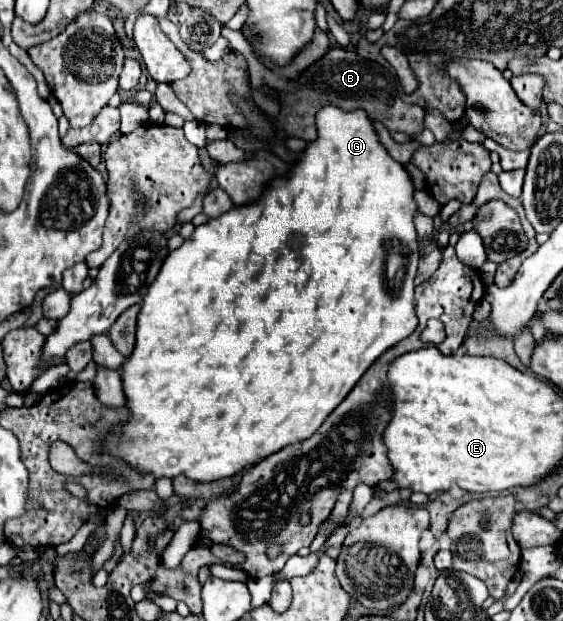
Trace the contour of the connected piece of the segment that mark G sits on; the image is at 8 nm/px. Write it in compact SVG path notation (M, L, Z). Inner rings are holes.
M324 106L316 112L316 130L318 138L306 144L304 152L288 174L274 178L258 200L246 206L232 206L222 216L196 226L192 236L166 256L160 274L152 282L138 314L136 348L120 368L126 404L132 416L126 426L118 426L114 430L106 444L112 454L122 456L132 466L138 466L140 472L152 472L156 478L174 478L178 474L186 474L192 480L212 482L238 474L244 466L254 464L284 446L310 438L310 434L320 428L326 416L346 398L346 394L370 368L370 364L388 348L404 340L418 326L414 312L414 276L418 268L418 238L414 230L414 216L418 214L418 204L414 200L412 176L380 144L374 122L366 118L362 110L344 112L334 106ZM392 238L406 246L410 254L404 282L398 294L390 294L390 290L386 290L386 274L382 274L382 270L386 270L386 240Z

